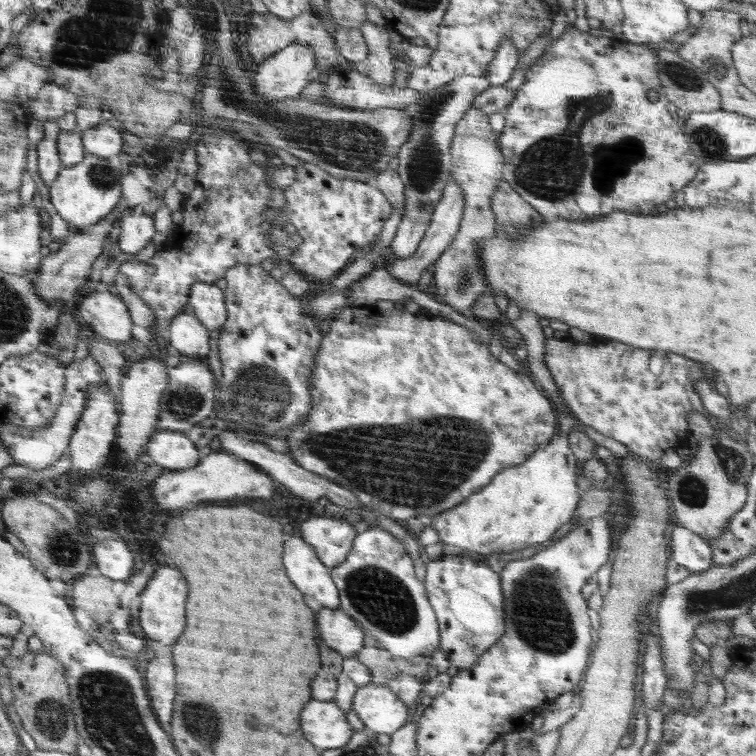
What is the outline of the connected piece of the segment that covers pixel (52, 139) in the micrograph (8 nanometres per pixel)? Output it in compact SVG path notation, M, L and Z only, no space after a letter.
M48 119L46 122L46 136L38 144L39 170L42 180L50 187L64 169L62 156L60 154L60 134L62 128L58 119Z

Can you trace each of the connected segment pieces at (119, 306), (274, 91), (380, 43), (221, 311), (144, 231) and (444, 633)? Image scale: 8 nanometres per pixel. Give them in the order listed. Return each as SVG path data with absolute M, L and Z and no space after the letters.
M102 287L95 290L88 298L78 302L77 311L79 318L86 325L88 332L99 335L104 340L117 343L128 341L130 330L132 330L132 320L126 303L121 298L116 298L116 292L110 288Z
M292 43L262 62L256 73L252 74L256 93L270 101L284 101L284 99L292 98L300 94L302 88L312 81L317 63L315 50L310 45Z
M366 18L358 29L363 33L370 55L366 61L351 63L351 68L362 72L382 87L394 86L396 66L393 66L391 62L393 45L385 27L377 26Z
M196 283L191 287L189 302L191 312L209 331L227 322L224 294L215 283Z
M145 213L139 216L130 214L122 216L119 224L121 232L114 247L116 253L122 252L136 256L156 234L154 218Z
M442 554L436 560L428 561L426 564L426 594L428 600L435 609L439 623L439 635L442 642L439 649L446 654L450 665L455 665L458 670L476 666L481 656L487 654L488 650L503 638L507 630L505 597L503 594L502 577L486 566L486 562L472 562L472 558L462 554Z

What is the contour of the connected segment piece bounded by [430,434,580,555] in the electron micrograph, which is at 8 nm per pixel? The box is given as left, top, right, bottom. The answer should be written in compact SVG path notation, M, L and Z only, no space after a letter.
M557 434L552 443L535 451L523 464L500 473L500 476L496 476L496 480L492 480L492 484L488 484L488 488L484 488L484 492L476 492L472 500L464 500L460 508L452 508L448 512L441 512L432 517L434 520L430 526L438 531L439 540L444 545L452 545L482 555L512 554L514 550L550 541L550 538L554 537L554 532L573 517L572 514L580 502L580 492L576 484L577 459L574 458L572 451L567 435Z

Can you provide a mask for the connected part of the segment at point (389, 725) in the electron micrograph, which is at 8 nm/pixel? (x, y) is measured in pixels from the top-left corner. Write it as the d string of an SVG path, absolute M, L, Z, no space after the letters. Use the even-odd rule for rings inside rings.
M368 684L355 689L352 709L364 726L391 735L408 722L408 708L386 685Z

